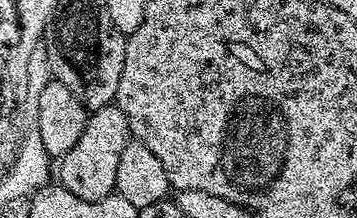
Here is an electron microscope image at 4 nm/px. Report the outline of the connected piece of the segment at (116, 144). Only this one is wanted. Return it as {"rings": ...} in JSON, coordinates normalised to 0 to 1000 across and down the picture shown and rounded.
{"rings":[[[322,477],[258,509],[241,537],[232,624],[210,656],[210,679],[165,729],[171,817],[165,849],[221,899],[221,917],[289,917],[319,885],[333,807],[333,729],[345,720],[345,679],[367,647],[356,532]]]}

